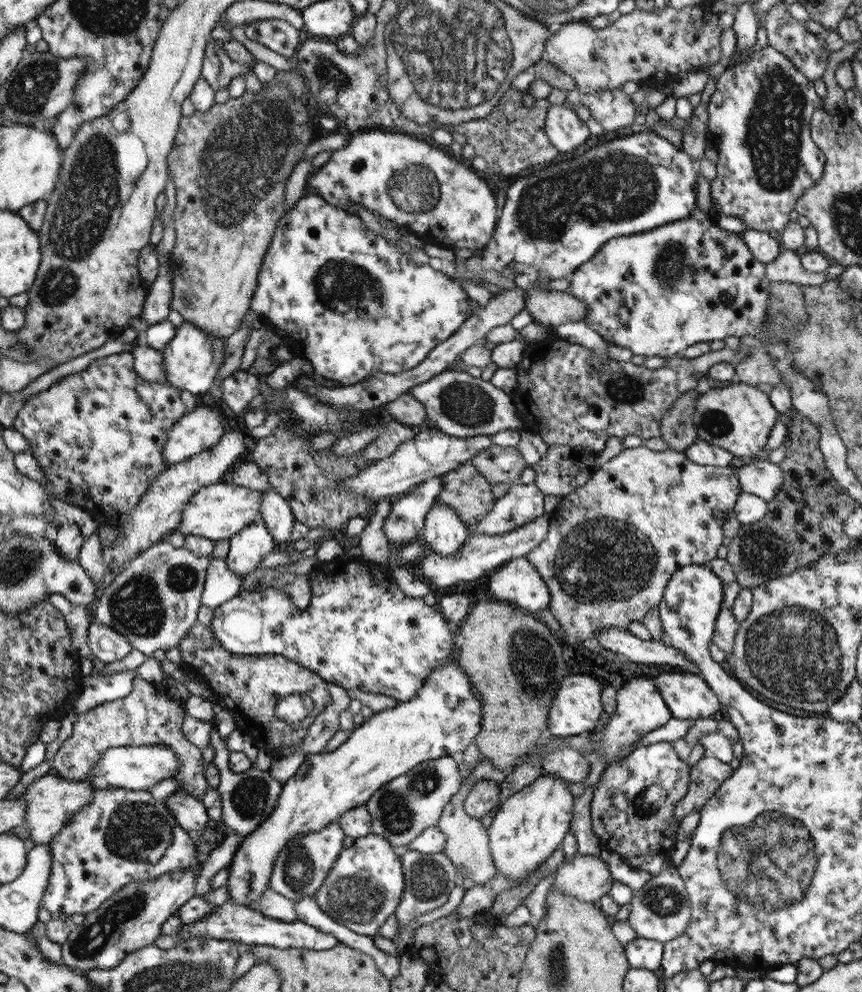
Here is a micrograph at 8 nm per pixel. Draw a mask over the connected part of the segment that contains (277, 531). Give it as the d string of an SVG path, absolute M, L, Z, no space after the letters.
M272 489L265 491L263 496L262 522L266 524L276 541L290 541L296 523L290 504Z

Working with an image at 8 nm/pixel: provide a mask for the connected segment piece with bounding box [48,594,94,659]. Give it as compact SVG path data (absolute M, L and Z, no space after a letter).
M50 594L48 600L65 616L74 648L78 650L82 658L94 658L88 644L88 626L92 623L88 608L84 605L74 605L60 594Z

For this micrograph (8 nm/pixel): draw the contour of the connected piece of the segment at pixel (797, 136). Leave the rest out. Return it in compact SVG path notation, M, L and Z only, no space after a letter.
M770 45L752 52L741 64L729 67L720 75L708 104L709 145L716 148L719 156L717 175L710 182L712 203L717 212L741 218L747 228L776 230L782 234L796 202L824 171L824 154L812 140L810 126L814 111L821 106L822 99L816 93L813 81Z

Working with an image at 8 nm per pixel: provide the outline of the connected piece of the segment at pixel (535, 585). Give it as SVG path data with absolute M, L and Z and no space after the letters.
M526 557L512 559L491 572L488 587L492 598L510 601L533 615L550 608L548 585Z

